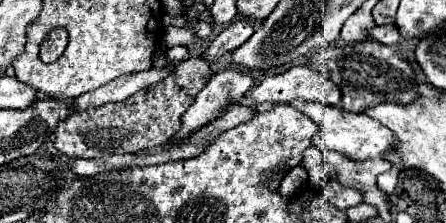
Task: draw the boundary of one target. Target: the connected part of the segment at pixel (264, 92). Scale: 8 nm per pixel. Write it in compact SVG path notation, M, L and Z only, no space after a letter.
M293 66L283 74L269 76L259 82L253 90L243 94L239 104L249 104L255 108L265 102L287 104L293 100L337 106L341 104L341 94L337 86L329 78L319 76L317 70L311 70L307 66Z

